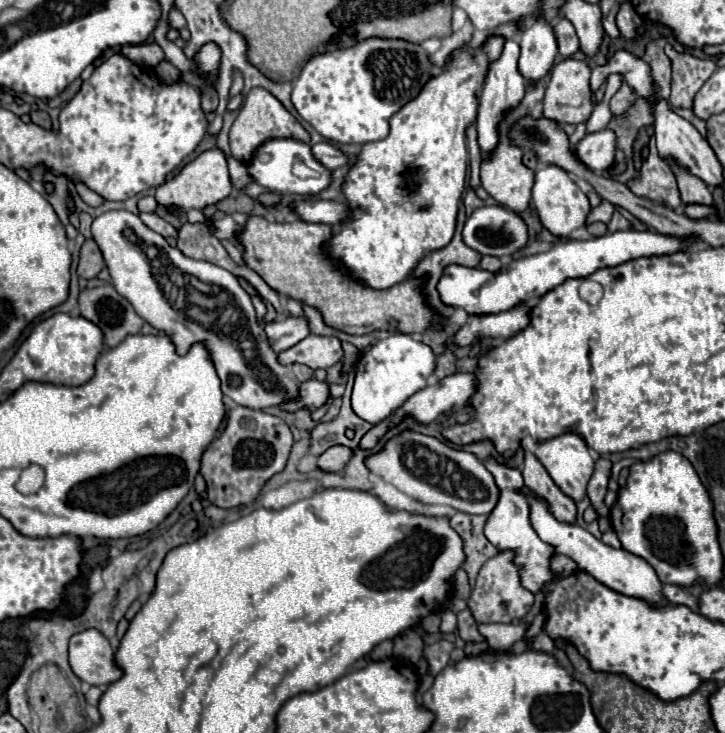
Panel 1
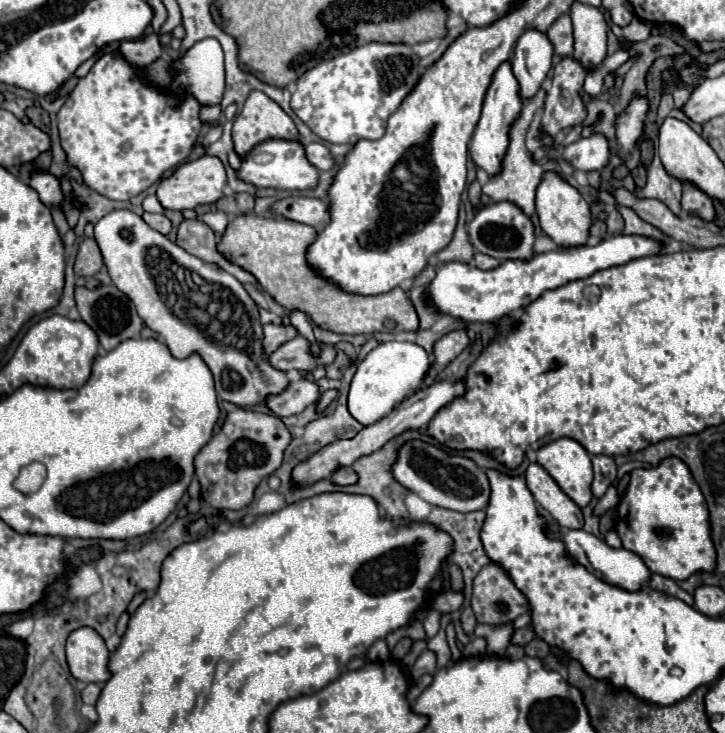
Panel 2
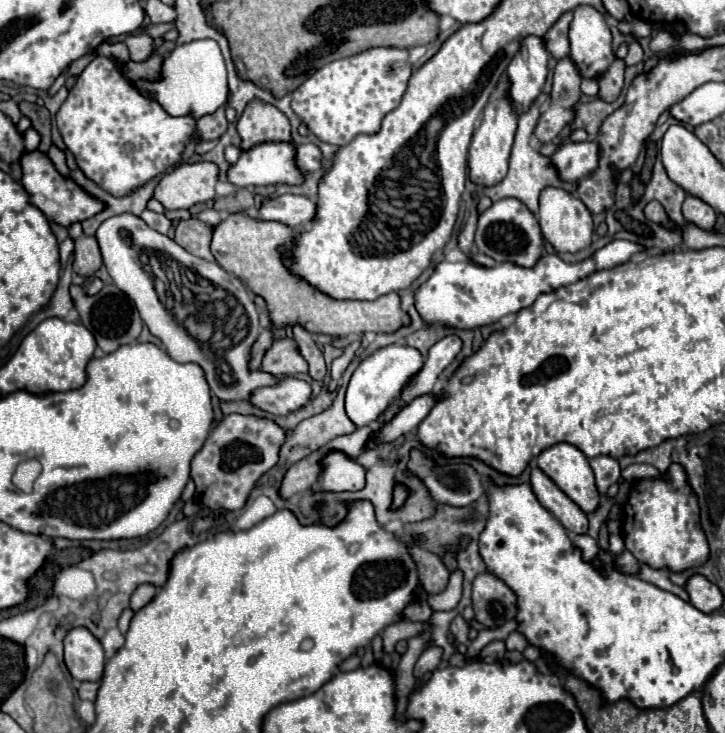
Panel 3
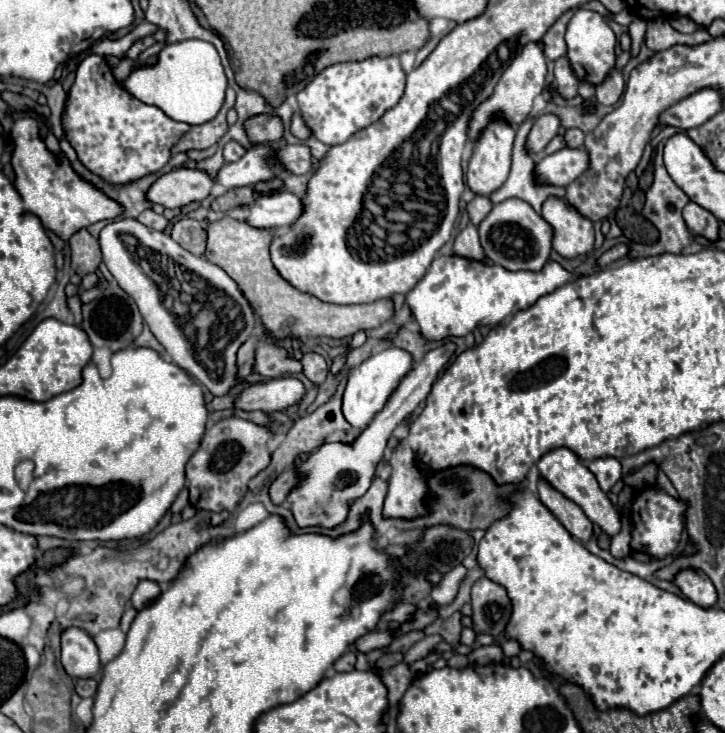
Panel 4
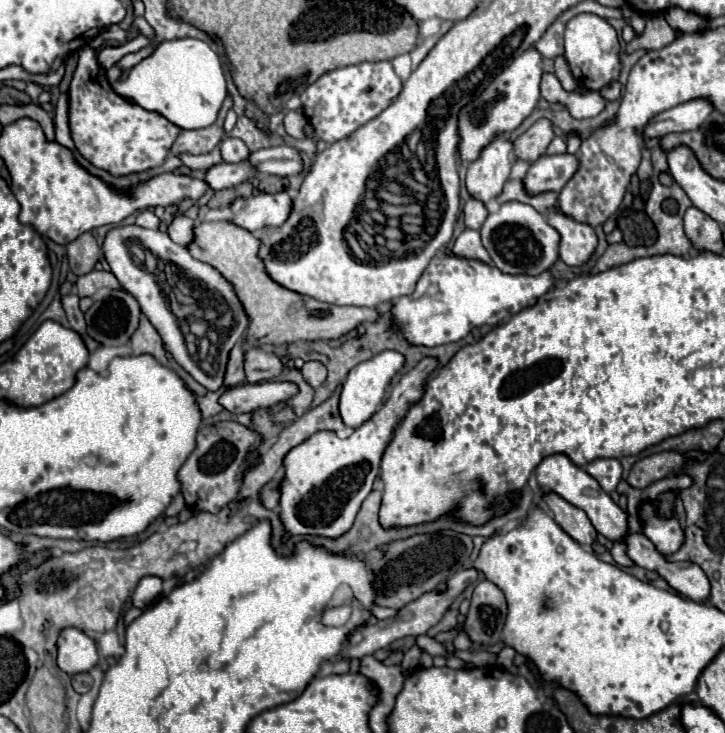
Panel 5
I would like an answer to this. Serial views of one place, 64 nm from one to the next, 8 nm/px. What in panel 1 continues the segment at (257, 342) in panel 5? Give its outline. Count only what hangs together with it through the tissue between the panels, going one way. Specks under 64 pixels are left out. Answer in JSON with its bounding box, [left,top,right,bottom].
[236,216,438,334]

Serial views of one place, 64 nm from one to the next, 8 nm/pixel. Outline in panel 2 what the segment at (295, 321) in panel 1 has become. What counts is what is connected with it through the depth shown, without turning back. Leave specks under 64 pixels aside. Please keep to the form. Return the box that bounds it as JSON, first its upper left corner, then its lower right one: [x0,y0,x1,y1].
[262,324,296,356]

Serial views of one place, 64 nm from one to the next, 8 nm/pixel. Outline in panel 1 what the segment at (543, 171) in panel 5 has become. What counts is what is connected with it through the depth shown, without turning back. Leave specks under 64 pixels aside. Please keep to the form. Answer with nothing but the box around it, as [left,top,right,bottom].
[574,130,616,172]

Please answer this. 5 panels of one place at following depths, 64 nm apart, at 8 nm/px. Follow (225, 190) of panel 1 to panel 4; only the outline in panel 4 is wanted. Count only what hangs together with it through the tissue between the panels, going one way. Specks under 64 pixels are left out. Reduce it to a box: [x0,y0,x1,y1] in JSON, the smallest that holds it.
[146,168,212,208]

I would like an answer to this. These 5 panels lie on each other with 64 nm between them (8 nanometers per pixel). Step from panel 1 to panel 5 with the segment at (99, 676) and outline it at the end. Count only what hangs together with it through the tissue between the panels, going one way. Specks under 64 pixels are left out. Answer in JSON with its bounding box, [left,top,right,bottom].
[56,628,98,674]

